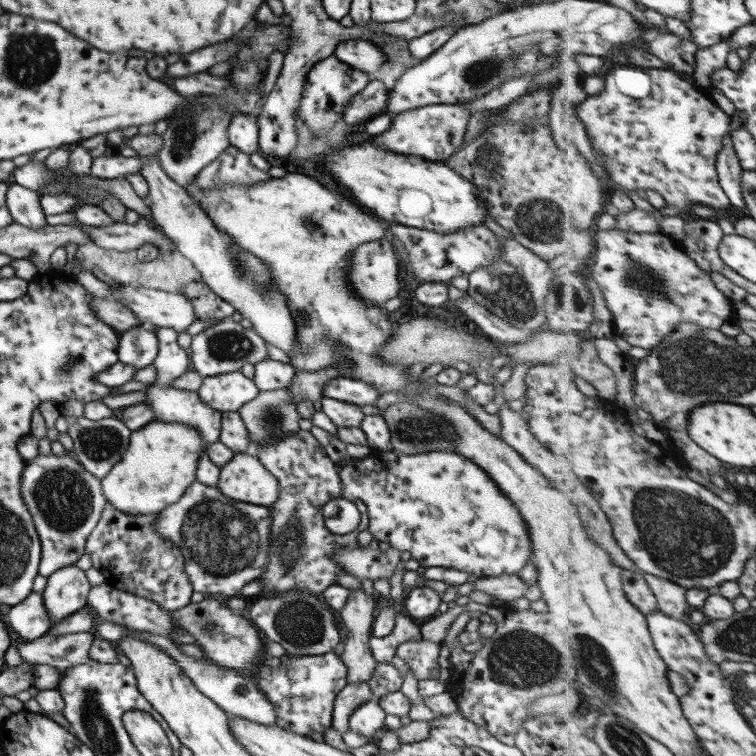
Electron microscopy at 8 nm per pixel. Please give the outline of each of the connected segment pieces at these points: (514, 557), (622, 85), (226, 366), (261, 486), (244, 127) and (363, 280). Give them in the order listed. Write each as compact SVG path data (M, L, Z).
M373 449L371 454L363 460L356 458L348 458L338 465L340 480L342 480L342 498L354 502L354 500L362 500L367 506L369 514L369 528L366 533L373 536L374 540L379 542L388 542L392 548L402 552L410 552L411 558L418 560L421 564L421 569L430 567L444 567L449 569L456 569L470 573L472 576L479 578L486 578L488 576L495 577L500 575L516 575L530 559L530 538L525 526L524 520L520 517L520 512L516 508L516 504L498 488L498 484L488 476L488 472L480 469L476 464L470 460L464 459L464 456L454 452L426 452L422 454L400 454L396 451L379 451Z
M632 64L611 66L599 82L599 89L593 90L588 100L580 106L579 114L580 118L582 118L582 122L586 124L593 147L595 150L600 150L600 152L606 156L606 170L611 173L611 179L617 183L620 188L627 188L628 190L638 190L638 188L656 190L656 192L661 193L661 195L665 197L667 205L676 206L682 212L688 212L688 210L692 212L694 206L698 206L698 204L724 208L724 210L733 206L733 202L730 196L728 196L728 192L724 190L719 176L719 156L720 152L724 151L724 138L730 134L730 128L732 128L732 115L726 114L726 112L718 106L711 93L698 89L696 84L688 82L688 80L686 80L682 74L676 72L676 70L669 68L639 67Z
M232 318L204 329L194 335L188 349L191 360L191 369L202 377L216 376L220 373L240 371L246 363L256 364L262 359L269 358L266 341L253 329L246 329Z
M249 452L235 456L221 467L218 489L234 501L242 501L264 507L278 500L278 479Z
M238 113L228 124L228 141L238 150L250 155L259 150L257 115Z
M386 238L374 240L366 244L360 244L352 252L350 268L348 268L348 279L352 287L356 289L356 295L360 295L374 303L374 305L383 306L387 300L398 296L402 288L402 264L392 248L392 244Z

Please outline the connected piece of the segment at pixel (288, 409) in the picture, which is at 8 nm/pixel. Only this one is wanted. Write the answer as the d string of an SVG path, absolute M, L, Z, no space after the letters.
M288 388L260 391L237 412L247 429L250 448L266 447L301 430L302 416L298 414L297 404L293 404L293 395Z

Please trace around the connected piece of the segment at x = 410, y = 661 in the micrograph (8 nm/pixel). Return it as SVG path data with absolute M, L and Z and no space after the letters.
M421 640L402 642L396 649L396 656L406 661L410 670L414 671L416 679L436 679L440 676L438 658L441 645Z

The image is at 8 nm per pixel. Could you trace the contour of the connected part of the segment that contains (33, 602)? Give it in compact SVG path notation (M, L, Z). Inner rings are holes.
M32 591L22 602L8 610L10 629L17 632L20 639L33 641L50 630L50 615L40 592Z

